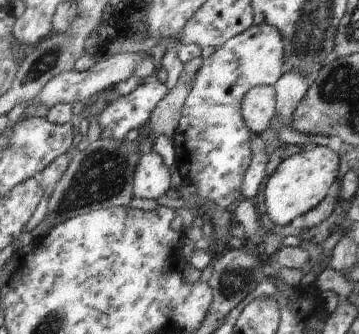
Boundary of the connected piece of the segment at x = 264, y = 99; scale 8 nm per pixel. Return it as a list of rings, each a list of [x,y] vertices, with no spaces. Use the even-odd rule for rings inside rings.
[[[272,86],[252,87],[240,101],[240,114],[247,129],[254,134],[269,128],[269,121],[275,113],[275,92]]]

